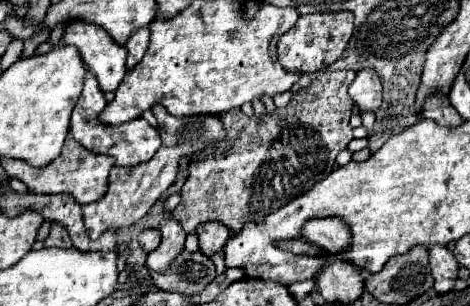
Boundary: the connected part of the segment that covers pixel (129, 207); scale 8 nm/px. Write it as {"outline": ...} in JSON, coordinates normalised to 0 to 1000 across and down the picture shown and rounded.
{"outline":[[[343,346],[326,353],[330,379],[343,379],[343,484],[334,503],[296,542],[283,549],[240,549],[232,575],[232,621],[228,634],[198,667],[177,673],[177,712],[181,712],[181,745],[189,758],[194,784],[206,784],[223,752],[253,752],[283,739],[291,719],[300,719],[317,680],[338,654],[338,641],[368,601],[377,556],[381,556],[381,516],[385,510],[406,510],[445,464],[479,451],[474,405],[462,379],[419,379],[419,386],[372,386],[372,379],[351,379]]]}

